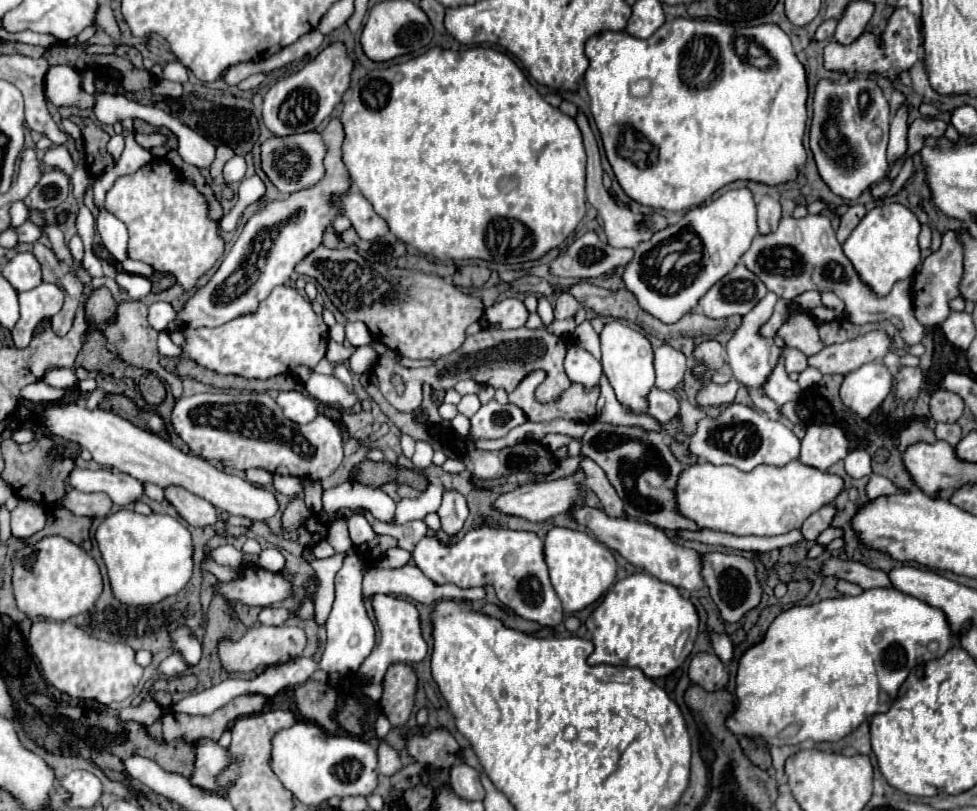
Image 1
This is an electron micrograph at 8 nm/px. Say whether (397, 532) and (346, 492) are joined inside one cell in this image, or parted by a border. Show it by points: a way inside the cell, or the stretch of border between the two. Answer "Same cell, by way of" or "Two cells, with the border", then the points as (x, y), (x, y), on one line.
Two cells, with the border (363, 509), (369, 510), (373, 514), (373, 517), (377, 518), (380, 522), (383, 522), (384, 524), (389, 524), (390, 526), (393, 525)

